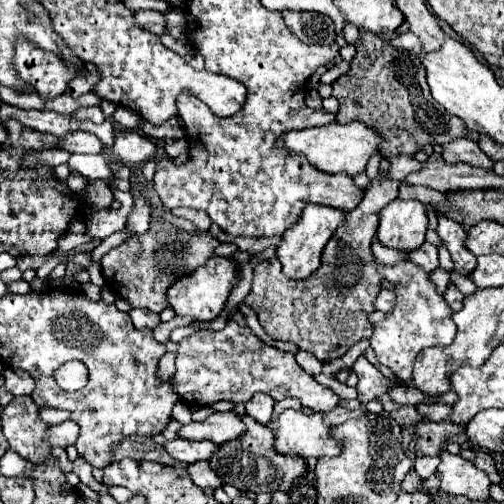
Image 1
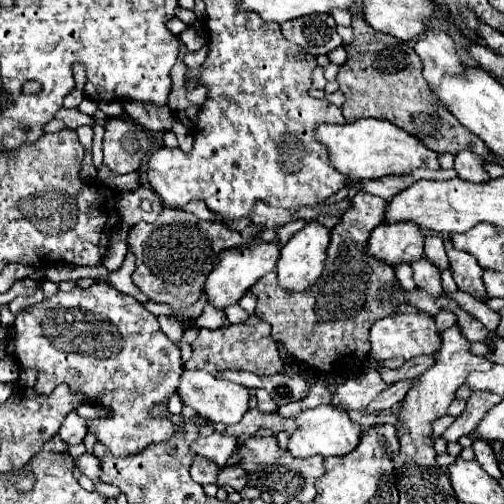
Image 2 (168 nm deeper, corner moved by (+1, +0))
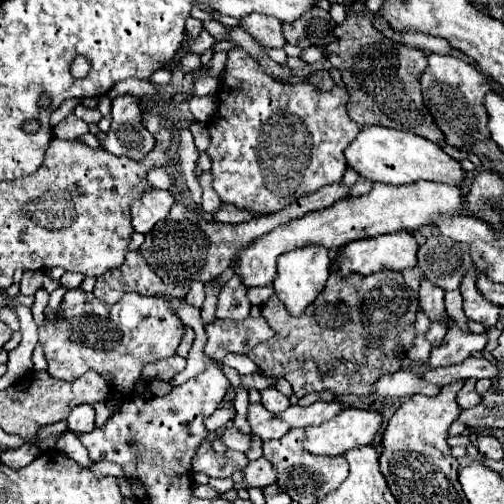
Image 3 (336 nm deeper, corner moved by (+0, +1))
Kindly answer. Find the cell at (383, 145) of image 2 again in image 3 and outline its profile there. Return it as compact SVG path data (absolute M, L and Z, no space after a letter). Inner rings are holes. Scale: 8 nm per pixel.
M377 125L361 127L353 143L349 143L349 147L345 149L345 159L347 165L355 169L361 177L387 185L405 185L405 183L415 183L419 179L441 181L447 185L461 185L465 177L465 171L459 167L459 161L449 157L429 139Z

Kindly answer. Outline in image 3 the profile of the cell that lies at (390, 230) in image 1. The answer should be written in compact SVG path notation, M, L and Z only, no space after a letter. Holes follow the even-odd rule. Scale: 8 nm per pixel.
M409 231L359 239L341 249L339 269L343 275L353 271L369 275L381 269L403 271L417 265L417 249L419 245Z

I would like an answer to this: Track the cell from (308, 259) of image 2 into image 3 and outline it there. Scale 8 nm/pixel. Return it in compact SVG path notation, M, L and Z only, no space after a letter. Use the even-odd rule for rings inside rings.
M323 245L297 247L279 257L277 279L273 281L273 289L279 295L279 299L285 303L287 311L297 317L297 315L301 315L301 309L311 305L315 301L315 297L321 293L321 289L325 287L325 281L329 277L329 271L331 271L331 257Z

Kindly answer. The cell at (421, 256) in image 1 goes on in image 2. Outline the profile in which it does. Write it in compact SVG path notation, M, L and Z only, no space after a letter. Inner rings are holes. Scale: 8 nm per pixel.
M422 258L422 260L414 262L412 270L414 270L414 282L416 282L418 288L426 290L434 298L442 296L440 272L436 270L436 266L432 266L432 262L428 262L428 258Z

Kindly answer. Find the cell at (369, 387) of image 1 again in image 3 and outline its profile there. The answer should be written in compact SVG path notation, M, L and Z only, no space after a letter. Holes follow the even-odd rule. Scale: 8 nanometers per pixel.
M451 327L439 347L431 349L431 357L421 363L425 369L449 367L455 363L463 363L471 351L483 351L487 343L487 335L463 333L459 327Z

